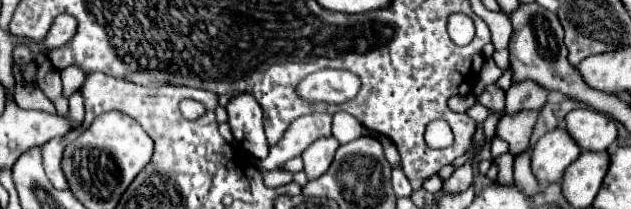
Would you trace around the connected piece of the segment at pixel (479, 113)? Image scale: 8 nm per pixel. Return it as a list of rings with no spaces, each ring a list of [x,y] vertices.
[[[476,102],[470,109],[467,110],[467,114],[473,120],[477,122],[477,124],[482,124],[485,119],[491,114],[491,111],[481,105],[479,102]]]

